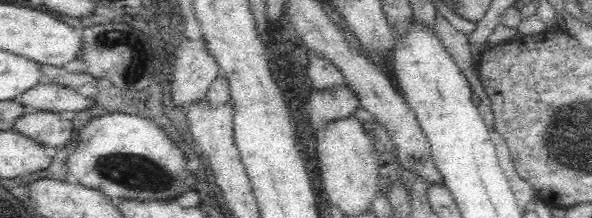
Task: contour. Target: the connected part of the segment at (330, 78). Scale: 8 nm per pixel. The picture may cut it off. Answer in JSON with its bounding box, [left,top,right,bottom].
[307,51,345,90]

